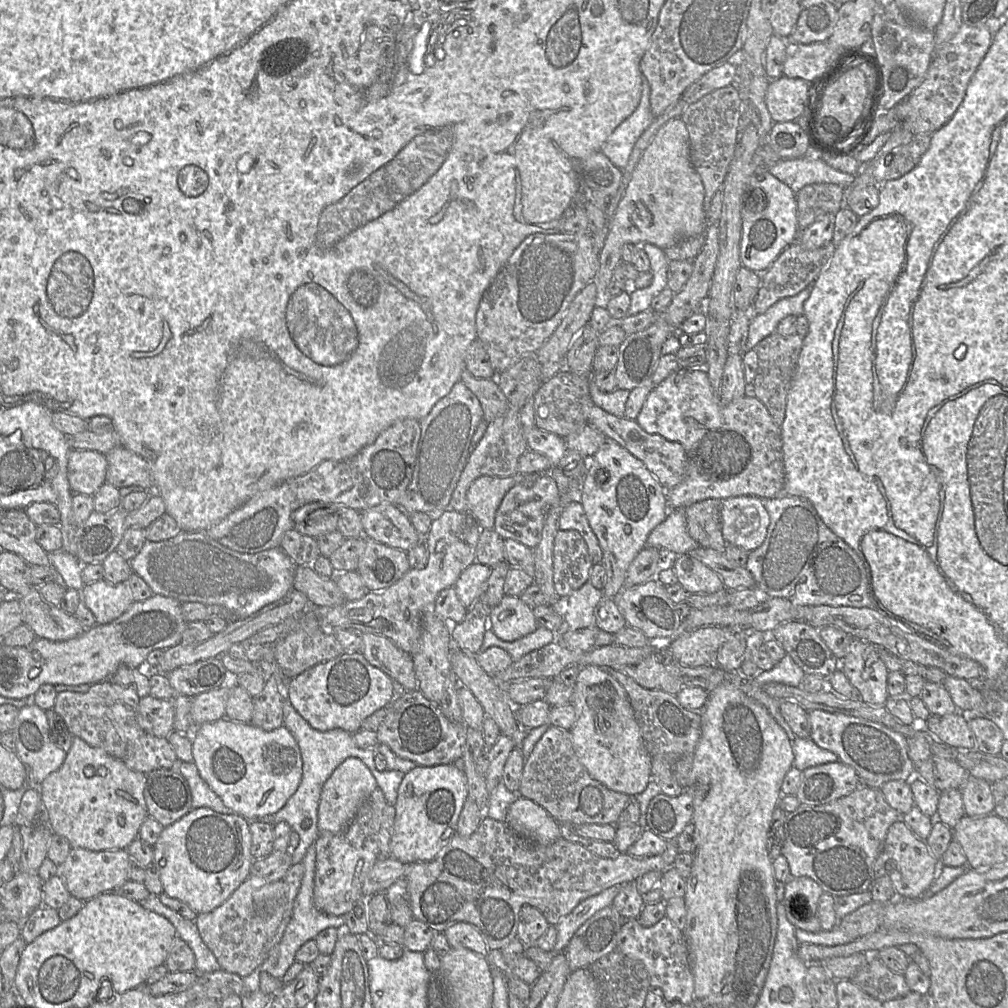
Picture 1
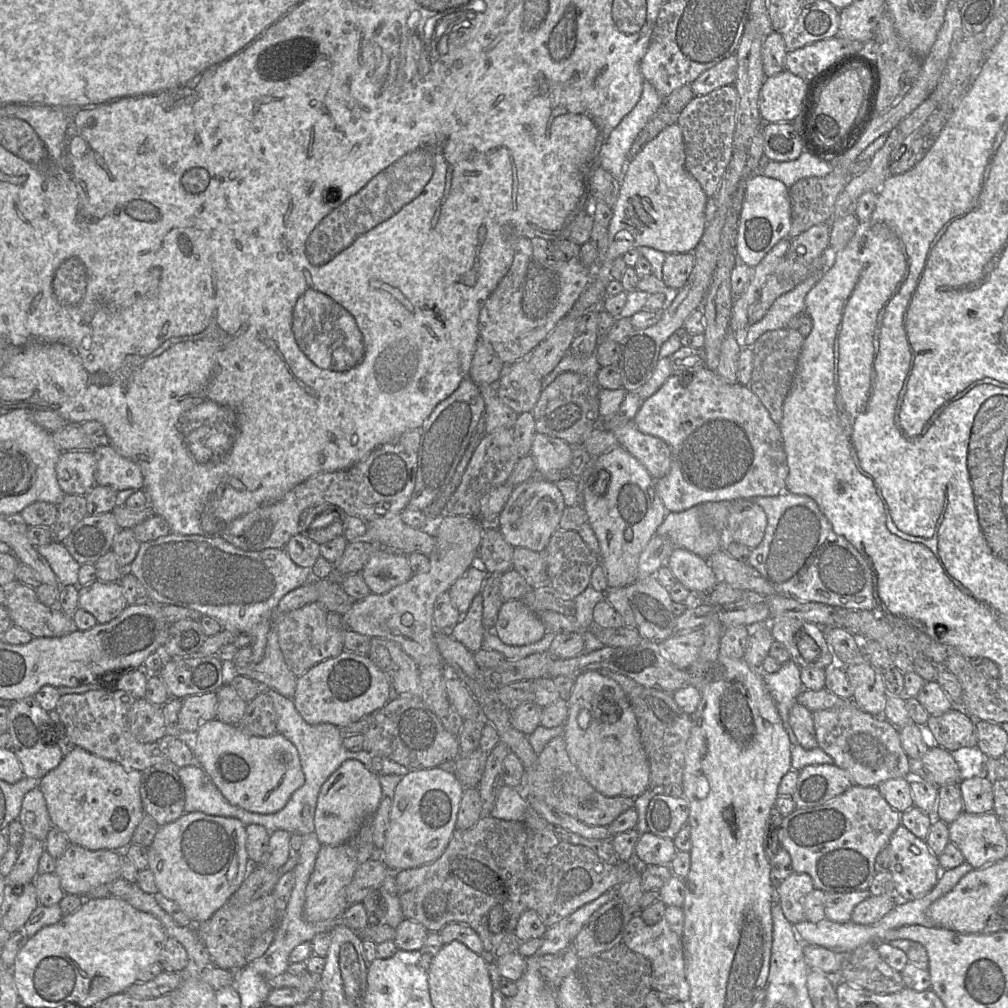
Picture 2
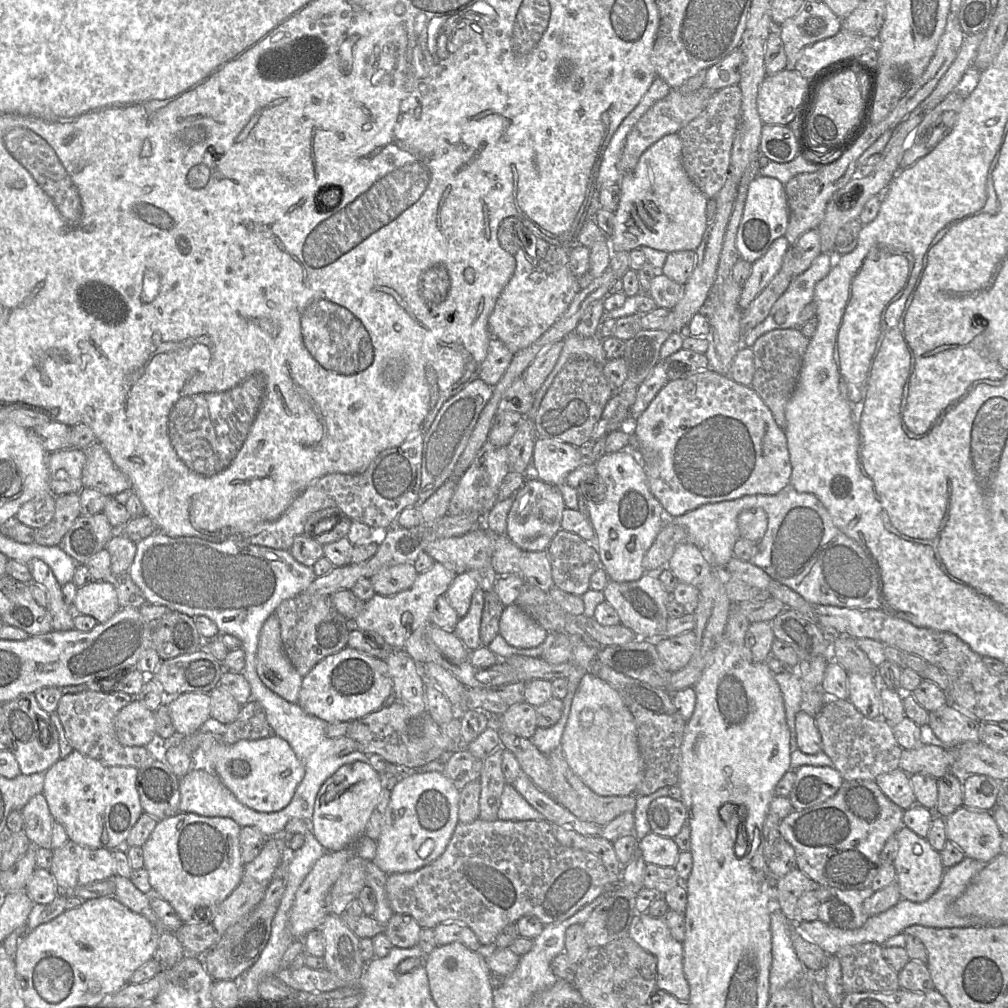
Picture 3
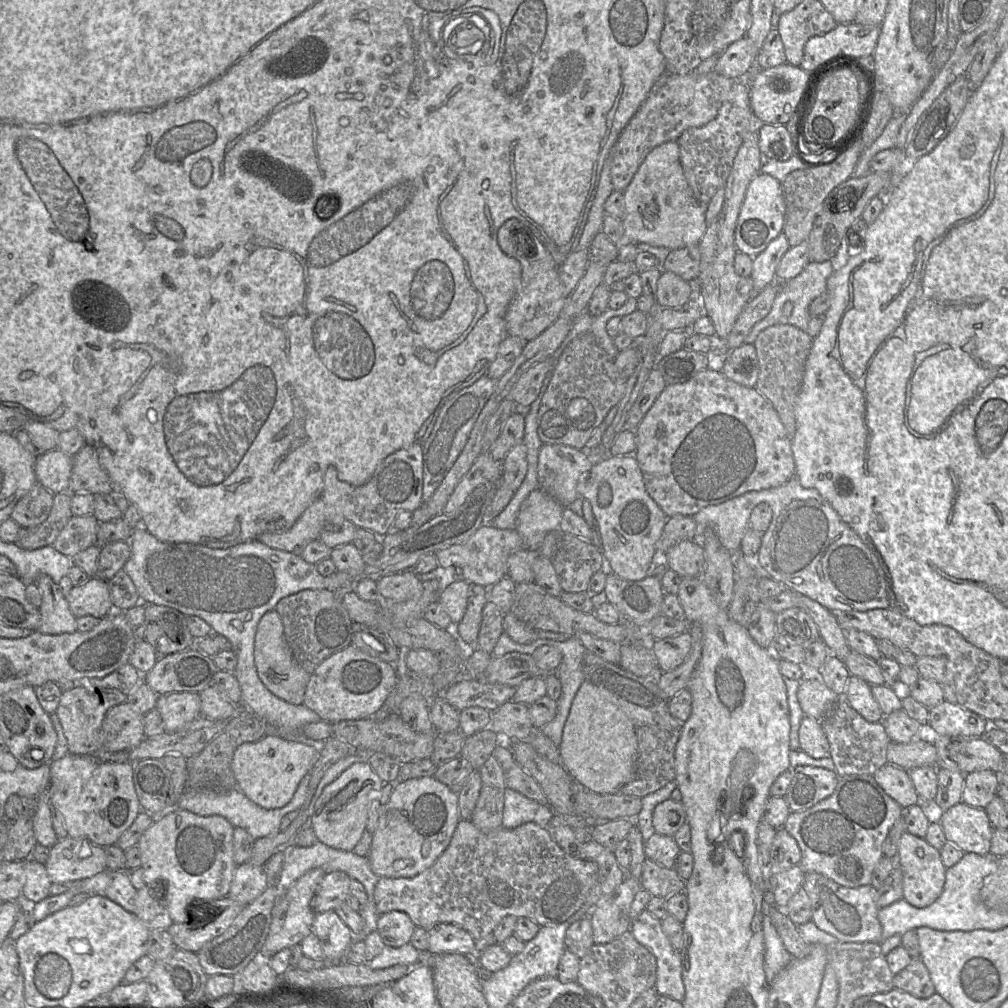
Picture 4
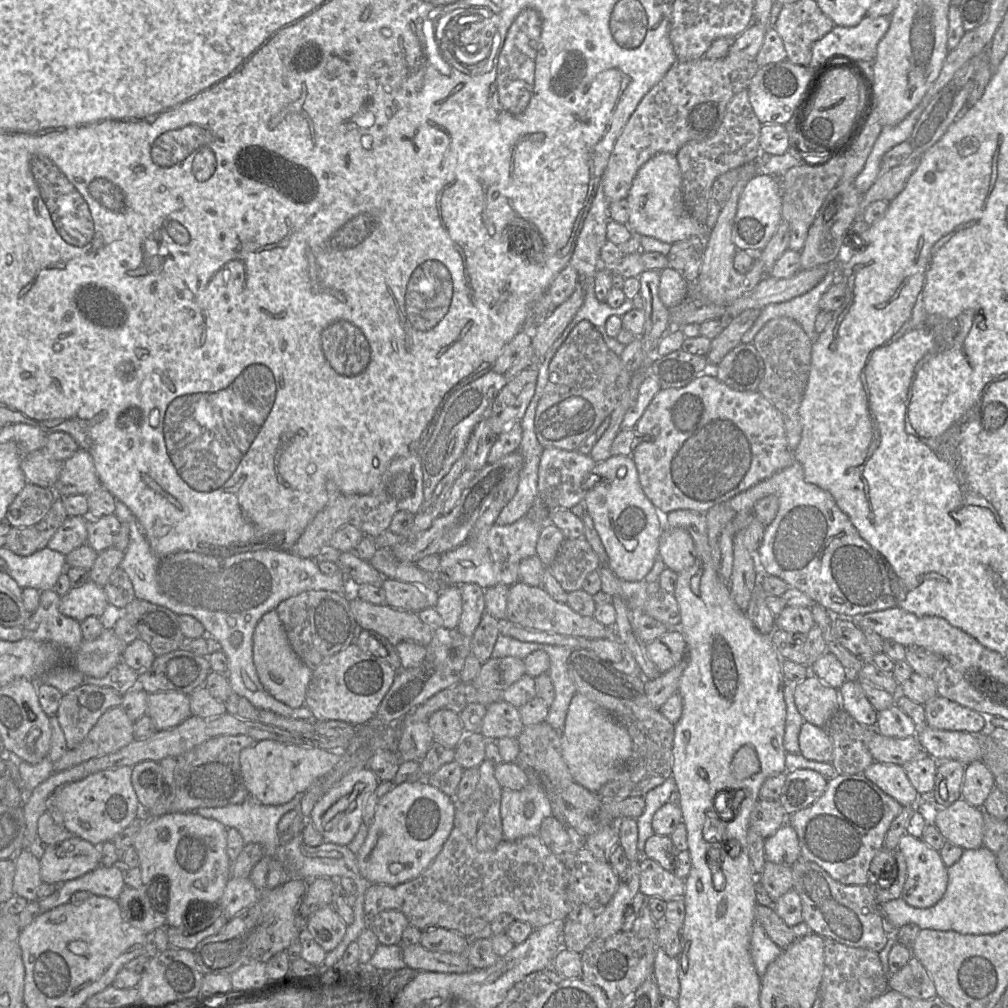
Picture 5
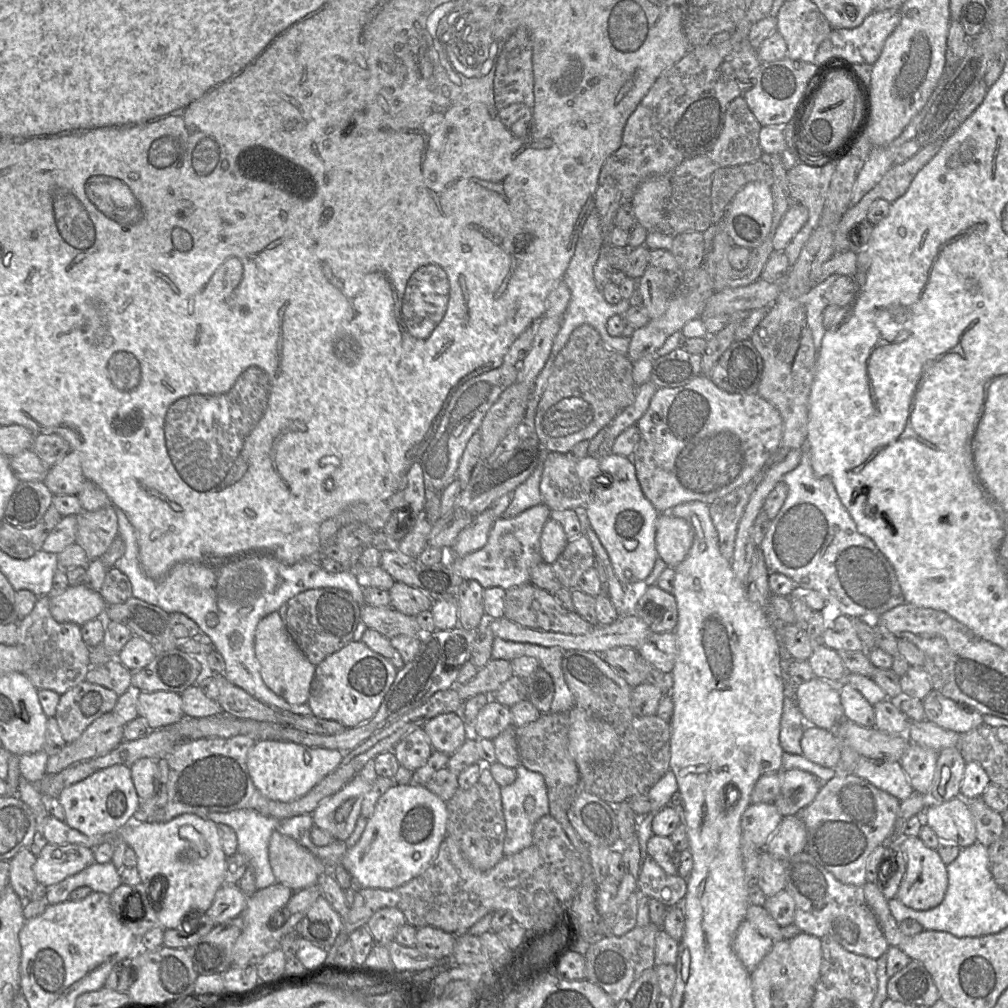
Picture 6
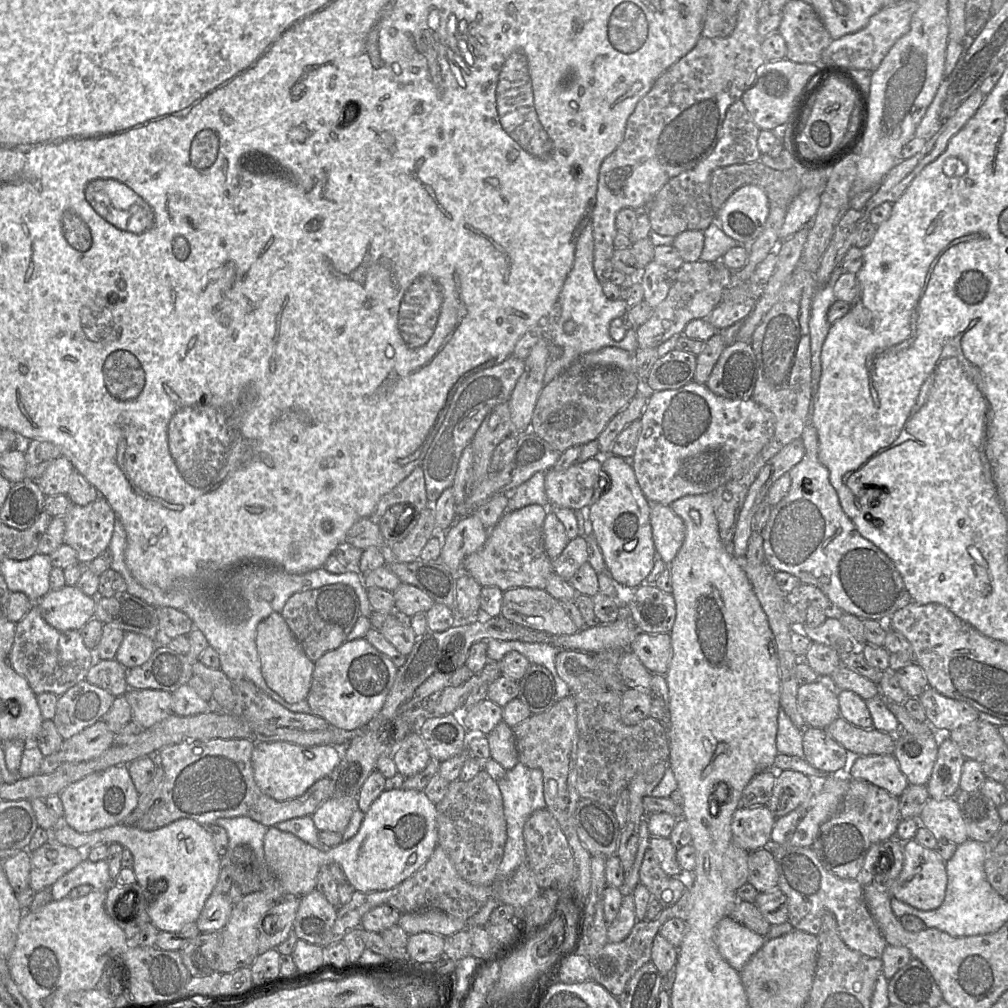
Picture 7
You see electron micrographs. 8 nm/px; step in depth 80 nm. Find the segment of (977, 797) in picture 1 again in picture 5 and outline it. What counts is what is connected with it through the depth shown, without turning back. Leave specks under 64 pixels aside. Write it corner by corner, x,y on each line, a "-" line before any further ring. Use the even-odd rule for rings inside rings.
981,761
966,765
962,783
962,799
976,808
982,808
990,792
996,787
992,772

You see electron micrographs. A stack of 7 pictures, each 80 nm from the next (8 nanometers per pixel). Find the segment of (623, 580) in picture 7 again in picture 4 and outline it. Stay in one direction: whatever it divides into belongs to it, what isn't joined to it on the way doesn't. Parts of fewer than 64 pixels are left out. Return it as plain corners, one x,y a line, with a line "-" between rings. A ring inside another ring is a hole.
634,454
610,455
593,464
580,475
577,492
591,504
606,570
629,581
642,580
649,575
657,559
656,545
668,517
648,494
-
603,484
611,489
611,501
606,506
598,502
598,491

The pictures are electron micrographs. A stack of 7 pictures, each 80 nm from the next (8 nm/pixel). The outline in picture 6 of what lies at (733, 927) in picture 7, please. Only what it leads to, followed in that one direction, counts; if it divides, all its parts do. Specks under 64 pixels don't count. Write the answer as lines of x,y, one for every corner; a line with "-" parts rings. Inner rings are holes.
744,920
733,941
733,949
749,973
753,972
774,944
770,938
762,936
753,925

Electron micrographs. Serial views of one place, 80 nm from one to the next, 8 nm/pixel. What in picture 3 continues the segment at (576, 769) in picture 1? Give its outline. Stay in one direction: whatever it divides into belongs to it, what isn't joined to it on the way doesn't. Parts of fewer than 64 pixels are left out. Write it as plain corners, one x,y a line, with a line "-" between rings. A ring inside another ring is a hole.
560,747
550,752
547,760
553,777
549,796
577,818
604,826
620,814
634,812
637,796
600,796
596,794
572,771

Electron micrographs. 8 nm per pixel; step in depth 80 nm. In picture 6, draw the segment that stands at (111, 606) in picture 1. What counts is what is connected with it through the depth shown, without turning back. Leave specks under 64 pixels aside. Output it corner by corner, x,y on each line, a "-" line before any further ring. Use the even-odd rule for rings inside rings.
69,585
65,591
51,594
49,602
50,613
57,622
79,626
99,617
106,605
99,592
84,585

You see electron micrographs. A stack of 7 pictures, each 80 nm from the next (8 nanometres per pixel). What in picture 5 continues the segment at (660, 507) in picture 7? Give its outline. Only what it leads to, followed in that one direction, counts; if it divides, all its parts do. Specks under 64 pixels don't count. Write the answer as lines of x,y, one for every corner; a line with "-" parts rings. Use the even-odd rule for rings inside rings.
683,528
664,529
658,556
667,568
679,573
691,567
696,559
691,535

